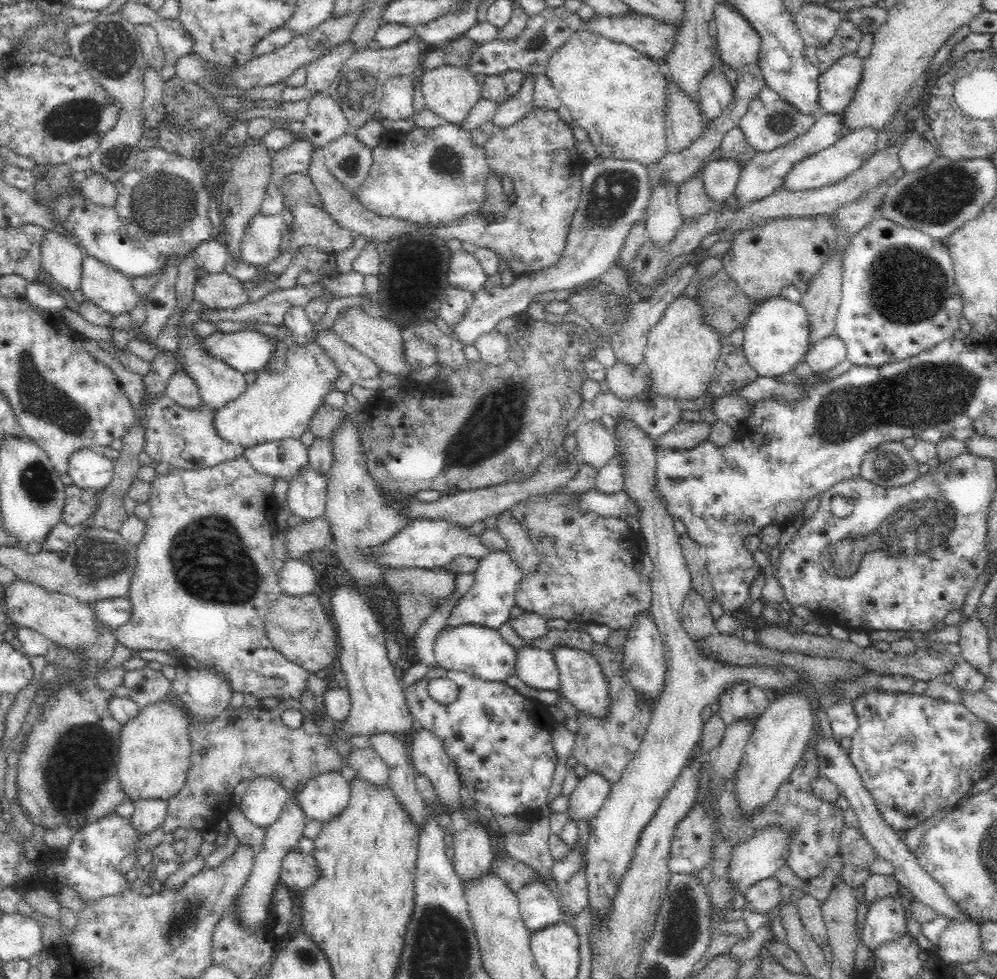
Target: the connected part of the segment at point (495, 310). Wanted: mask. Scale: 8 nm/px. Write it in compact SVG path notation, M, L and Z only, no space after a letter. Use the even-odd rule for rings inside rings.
M597 156L596 158L588 159L587 164L582 168L581 182L581 197L578 200L576 210L574 210L572 222L570 222L570 232L568 232L566 246L562 256L560 256L560 260L546 269L517 277L511 285L504 288L487 283L481 289L478 289L474 293L472 306L464 315L464 318L456 326L451 327L453 336L462 344L473 345L479 336L495 331L497 324L509 316L515 314L524 318L526 308L534 300L536 294L577 287L587 283L589 280L600 277L615 264L628 232L634 228L634 224L644 216L646 213L644 210L649 207L651 187L648 168L636 160Z

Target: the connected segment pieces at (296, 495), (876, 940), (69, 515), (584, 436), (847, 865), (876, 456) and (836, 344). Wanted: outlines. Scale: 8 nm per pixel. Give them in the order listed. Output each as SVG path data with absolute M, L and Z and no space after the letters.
M306 464L302 472L288 484L287 504L294 516L310 521L325 515L327 477Z
M900 896L870 902L861 940L871 951L882 943L906 934L906 910Z
M76 485L65 486L64 513L61 522L76 526L86 522L98 510L98 496L103 489L82 489Z
M590 422L580 425L574 432L577 441L576 452L582 457L582 463L596 469L602 468L612 456L615 456L615 438L602 422Z
M845 824L839 838L839 855L842 859L841 880L850 888L855 889L864 884L871 875L867 866L880 858L876 850L871 848L858 828Z
M888 441L872 448L861 463L860 476L881 487L899 487L920 478L919 462L901 441Z
M834 332L815 342L805 354L804 361L813 373L825 373L847 360L847 350L840 337Z

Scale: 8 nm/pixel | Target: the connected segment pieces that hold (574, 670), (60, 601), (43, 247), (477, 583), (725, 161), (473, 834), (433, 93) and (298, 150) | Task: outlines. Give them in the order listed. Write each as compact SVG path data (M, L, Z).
M564 646L552 650L552 654L559 672L561 694L579 712L604 720L610 712L610 685L595 657L588 652Z
M16 577L16 580L8 586L4 586L4 612L13 622L18 622L22 627L28 627L44 635L50 642L58 643L71 652L86 650L97 637L96 620L92 605L79 602L76 598L60 592L50 592L36 584L31 584L26 580Z
M46 231L40 242L41 268L70 292L80 288L83 255L76 242L58 231Z
M490 552L479 562L478 569L473 574L474 584L452 608L443 630L456 628L456 626L462 626L462 624L478 624L498 629L502 624L509 622L512 612L515 611L515 595L524 575L510 559L508 552Z
M732 158L715 159L703 165L701 180L712 202L718 205L734 194L741 168Z
M480 822L470 823L465 829L454 831L453 869L462 882L472 882L491 870L494 855L490 836Z
M444 64L435 70L419 71L416 76L419 86L419 96L425 103L425 108L434 112L442 121L461 126L465 124L468 114L481 100L480 79L472 75L464 67Z
M298 136L286 148L273 152L271 173L282 173L288 176L293 173L308 172L315 147L308 139Z

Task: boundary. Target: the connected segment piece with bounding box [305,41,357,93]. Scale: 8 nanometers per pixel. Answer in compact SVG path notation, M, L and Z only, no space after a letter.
M347 41L314 60L306 67L306 88L312 93L328 92L330 84L334 82L354 52L357 52L357 47Z

